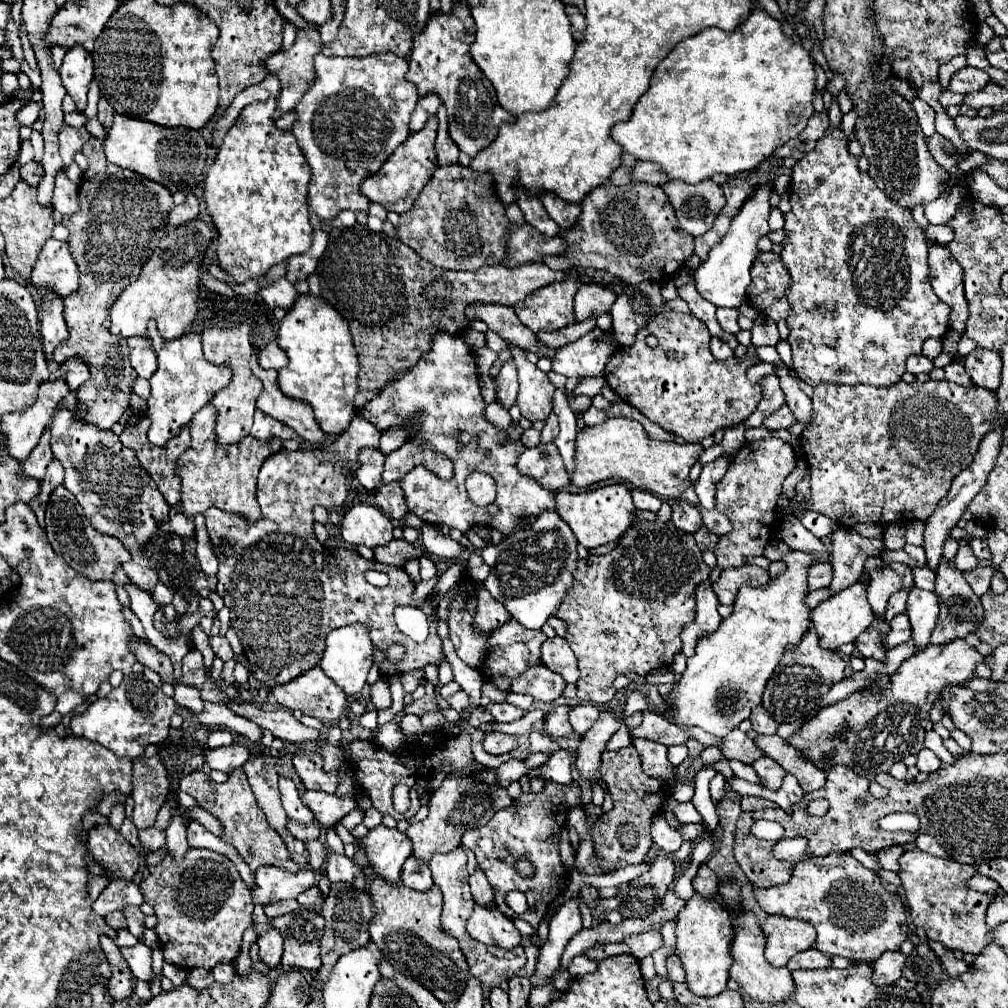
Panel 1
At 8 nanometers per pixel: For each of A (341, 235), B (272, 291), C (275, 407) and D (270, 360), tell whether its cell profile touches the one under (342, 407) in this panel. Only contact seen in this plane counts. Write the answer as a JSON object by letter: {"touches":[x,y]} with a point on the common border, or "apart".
{"A":{"touches":[352,343]},"B":{"touches":[293,303]},"C":{"touches":[304,401]},"D":{"touches":[284,353]}}

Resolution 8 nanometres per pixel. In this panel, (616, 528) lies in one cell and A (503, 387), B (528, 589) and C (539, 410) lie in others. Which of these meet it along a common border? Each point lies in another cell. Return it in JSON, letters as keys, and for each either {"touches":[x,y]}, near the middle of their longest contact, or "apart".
{"A":"apart","B":{"touches":[568,525]},"C":"apart"}

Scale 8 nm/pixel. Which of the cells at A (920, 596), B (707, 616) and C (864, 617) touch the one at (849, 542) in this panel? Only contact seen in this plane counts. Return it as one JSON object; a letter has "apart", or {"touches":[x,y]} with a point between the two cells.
{"A":"apart","B":"apart","C":{"touches":[844,589]}}

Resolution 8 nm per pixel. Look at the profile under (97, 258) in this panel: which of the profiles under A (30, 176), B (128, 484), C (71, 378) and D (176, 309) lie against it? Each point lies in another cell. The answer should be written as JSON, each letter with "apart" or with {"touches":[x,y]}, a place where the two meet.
{"A":"apart","B":{"touches":[90,422]},"C":{"touches":[83,362]},"D":{"touches":[131,283]}}

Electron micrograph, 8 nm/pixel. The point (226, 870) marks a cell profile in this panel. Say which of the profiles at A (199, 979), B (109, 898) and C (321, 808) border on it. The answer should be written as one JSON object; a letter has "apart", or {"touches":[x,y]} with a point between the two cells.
{"A":{"touches":[200,966]},"B":{"touches":[141,890]},"C":"apart"}

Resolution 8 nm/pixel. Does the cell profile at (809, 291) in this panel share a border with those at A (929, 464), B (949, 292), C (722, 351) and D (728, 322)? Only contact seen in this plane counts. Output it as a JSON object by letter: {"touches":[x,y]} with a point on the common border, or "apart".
{"A":{"touches":[856,384]},"B":{"touches":[934,290]},"C":"apart","D":"apart"}

